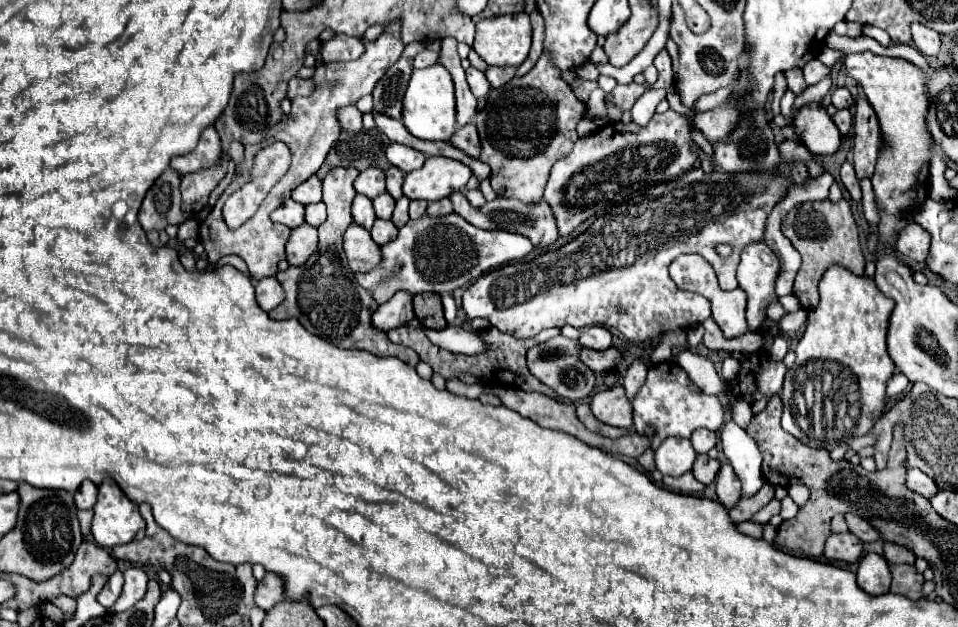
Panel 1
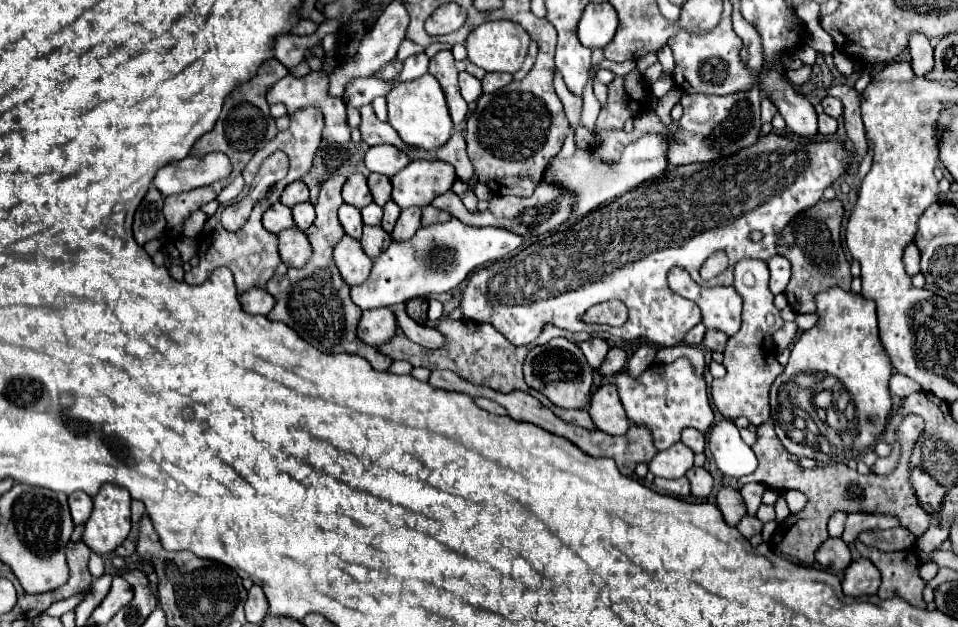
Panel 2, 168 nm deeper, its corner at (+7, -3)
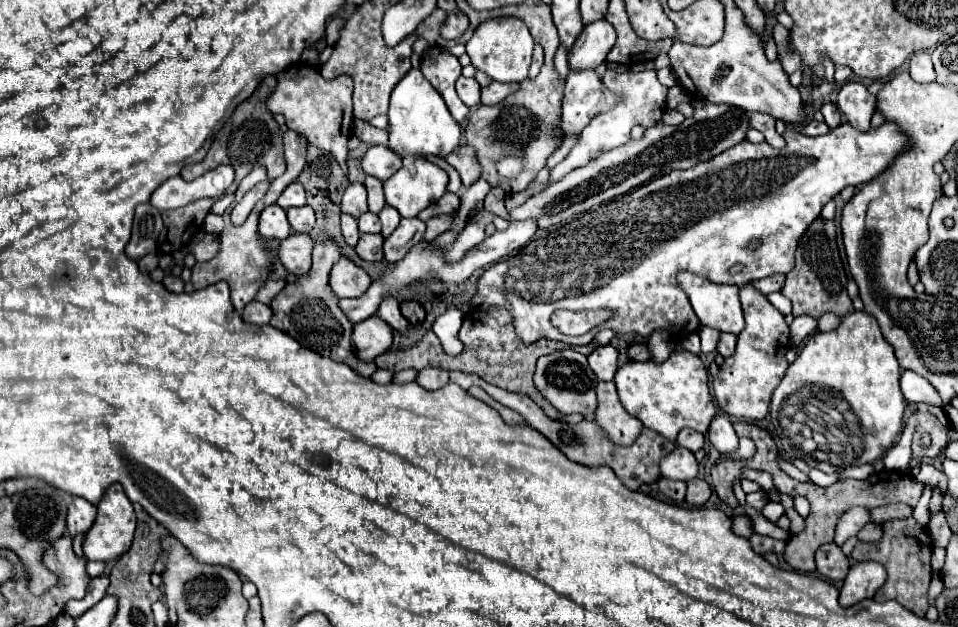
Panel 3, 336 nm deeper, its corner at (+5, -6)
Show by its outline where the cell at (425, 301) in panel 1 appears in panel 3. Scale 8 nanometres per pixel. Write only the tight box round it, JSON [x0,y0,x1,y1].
[401,301,425,325]

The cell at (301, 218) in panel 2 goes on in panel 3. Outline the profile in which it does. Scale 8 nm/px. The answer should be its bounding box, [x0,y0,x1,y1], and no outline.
[287,205,315,233]

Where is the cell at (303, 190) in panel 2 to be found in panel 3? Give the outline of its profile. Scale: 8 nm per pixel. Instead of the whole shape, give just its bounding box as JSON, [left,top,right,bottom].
[277,183,307,211]

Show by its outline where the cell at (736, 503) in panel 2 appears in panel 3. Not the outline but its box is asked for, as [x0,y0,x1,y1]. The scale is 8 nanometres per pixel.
[731,513,753,537]

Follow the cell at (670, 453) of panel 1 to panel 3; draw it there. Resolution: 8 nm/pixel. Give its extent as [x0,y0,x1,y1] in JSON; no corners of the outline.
[661,447,697,481]

